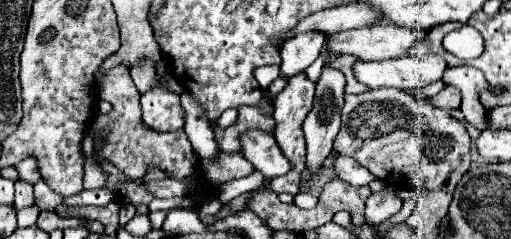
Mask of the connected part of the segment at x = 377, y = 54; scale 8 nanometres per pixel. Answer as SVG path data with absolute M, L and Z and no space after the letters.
M374 24L326 36L328 52L352 54L360 60L388 60L406 56L424 30L406 30L394 24Z

